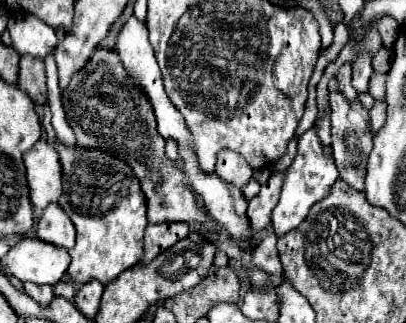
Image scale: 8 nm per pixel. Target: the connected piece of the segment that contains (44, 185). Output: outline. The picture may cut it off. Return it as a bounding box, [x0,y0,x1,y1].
[24,139,64,209]

